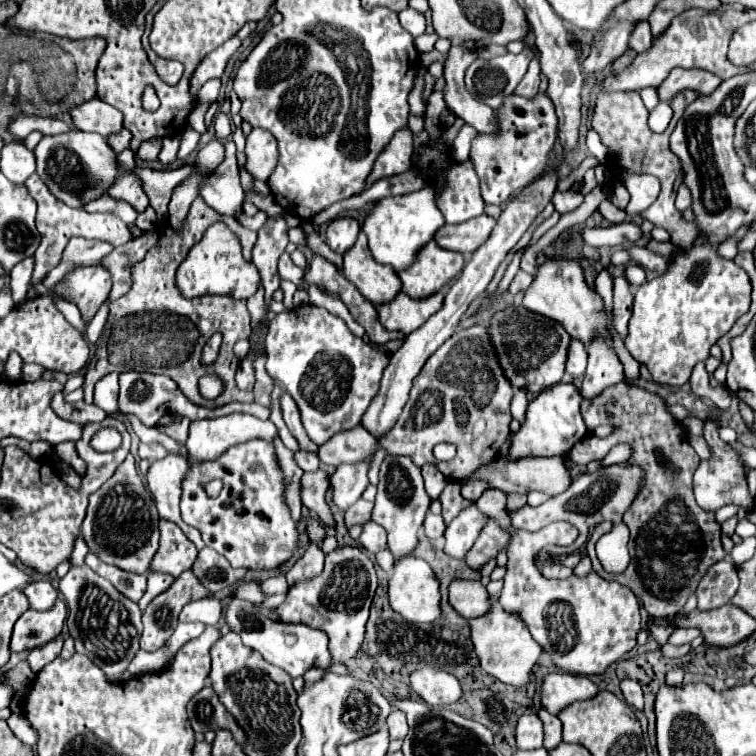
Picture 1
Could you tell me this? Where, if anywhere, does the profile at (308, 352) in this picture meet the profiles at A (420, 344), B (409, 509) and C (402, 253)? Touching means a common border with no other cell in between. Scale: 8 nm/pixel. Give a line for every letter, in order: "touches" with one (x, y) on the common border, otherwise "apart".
A: touches (380, 382)
B: apart
C: apart

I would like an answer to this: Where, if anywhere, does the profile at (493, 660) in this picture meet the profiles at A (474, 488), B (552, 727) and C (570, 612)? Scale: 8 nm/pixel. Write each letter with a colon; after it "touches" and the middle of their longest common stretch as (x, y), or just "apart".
A: apart
B: apart
C: touches (522, 622)

